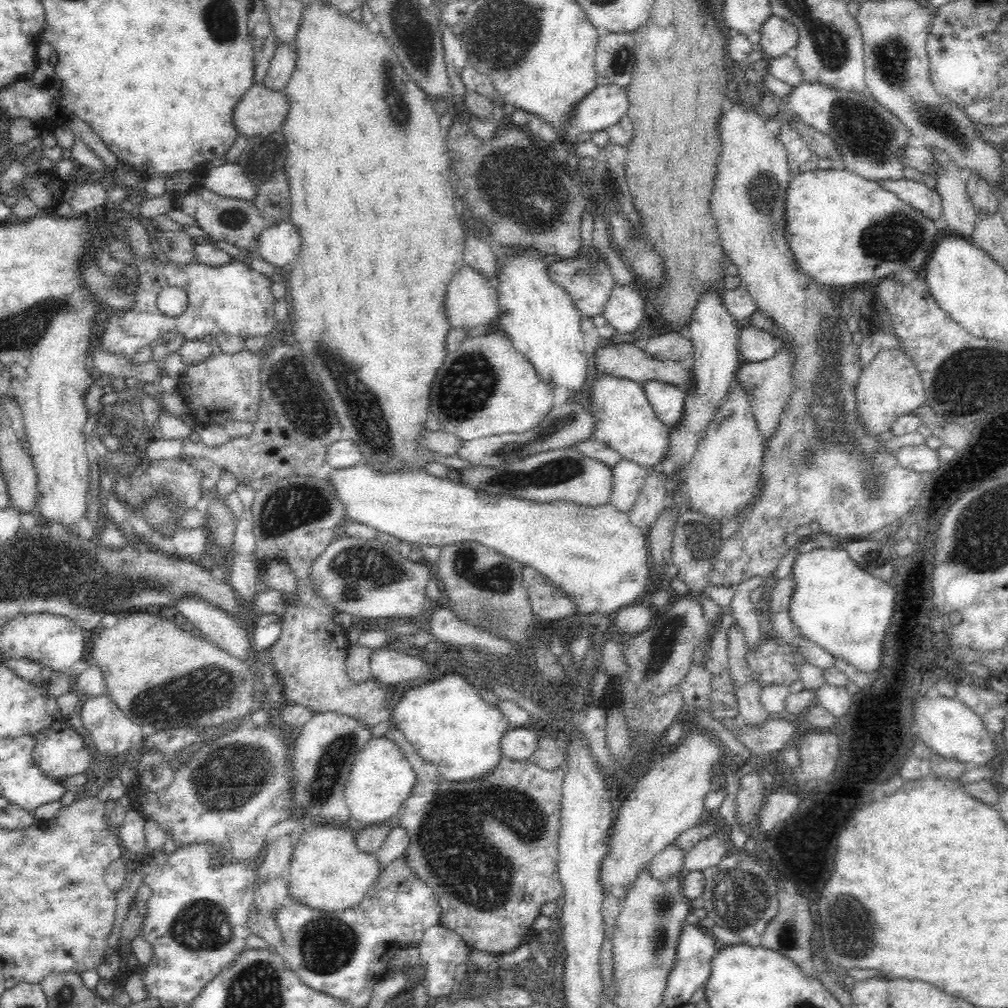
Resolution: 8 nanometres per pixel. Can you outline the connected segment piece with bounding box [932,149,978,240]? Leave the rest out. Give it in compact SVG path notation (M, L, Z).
M932 151L940 156L940 163L944 163L944 170L936 176L936 188L942 197L942 227L949 234L969 240L978 224L978 213L967 191L967 174L946 154Z

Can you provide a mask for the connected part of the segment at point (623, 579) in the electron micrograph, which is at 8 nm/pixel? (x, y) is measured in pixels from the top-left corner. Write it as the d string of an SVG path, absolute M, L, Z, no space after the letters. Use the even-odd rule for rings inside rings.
M363 462L354 465L350 468L336 469L333 473L328 475L332 479L332 483L336 485L338 494L342 497L344 505L347 506L348 520L354 522L368 524L372 528L393 535L398 539L406 540L410 543L418 543L420 546L426 547L444 547L455 542L464 541L478 541L482 545L492 548L499 554L510 557L513 561L518 561L522 565L527 565L536 569L544 577L559 586L560 590L570 597L576 605L577 612L582 614L590 614L601 612L602 614L614 614L620 608L635 604L637 601L644 599L644 590L646 590L646 580L648 572L648 550L647 546L647 531L636 525L632 524L628 518L628 512L620 511L612 503L608 502L600 506L583 505L574 501L560 499L550 502L536 502L532 499L524 498L520 495L513 494L488 494L481 490L476 490L471 486L460 482L458 479L448 479L448 477L438 477L434 474L427 474L425 471L406 471L400 473L380 474L373 468L366 466Z

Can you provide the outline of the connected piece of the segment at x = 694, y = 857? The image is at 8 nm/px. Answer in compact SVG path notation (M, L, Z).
M715 835L697 842L684 856L683 873L716 866L732 850L731 844Z

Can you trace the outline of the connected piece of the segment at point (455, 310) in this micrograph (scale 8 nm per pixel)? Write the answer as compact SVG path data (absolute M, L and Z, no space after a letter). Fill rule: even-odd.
M464 265L454 274L447 289L446 309L453 328L470 330L481 325L488 325L498 317L497 283L488 274Z

